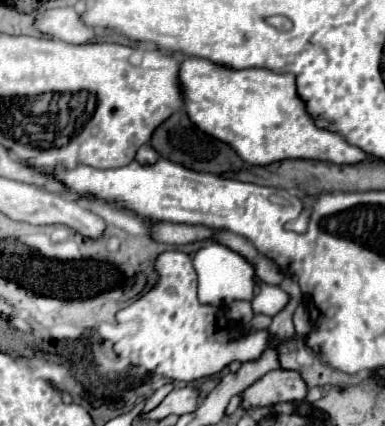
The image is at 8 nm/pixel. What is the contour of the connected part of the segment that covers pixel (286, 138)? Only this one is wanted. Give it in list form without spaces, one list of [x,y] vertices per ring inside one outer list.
[[[187,57],[179,65],[179,85],[181,95],[185,103],[185,111],[189,119],[207,135],[231,145],[237,155],[249,163],[249,165],[269,165],[273,161],[283,159],[321,159],[321,161],[333,161],[339,165],[351,165],[367,159],[367,155],[357,149],[355,145],[349,145],[339,133],[331,133],[325,129],[319,129],[313,119],[305,111],[305,103],[297,97],[295,89],[295,77],[291,73],[273,73],[269,69],[227,69],[213,65],[205,59]]]

